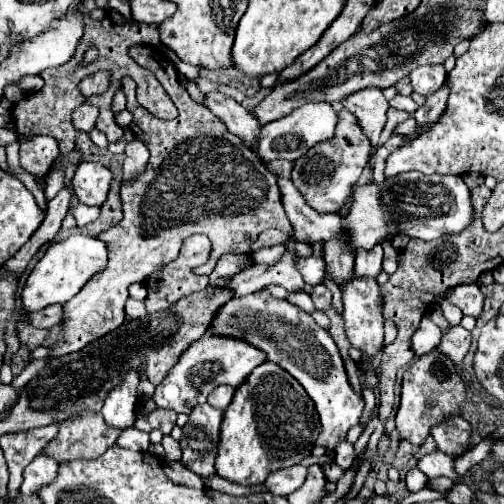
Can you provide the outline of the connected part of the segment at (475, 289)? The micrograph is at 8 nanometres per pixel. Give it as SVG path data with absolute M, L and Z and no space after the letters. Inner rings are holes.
M472 283L472 285L458 285L456 289L450 289L446 299L450 303L454 303L456 307L460 307L464 315L480 317L482 309L484 309L484 295L480 291L480 285L476 285L476 283Z

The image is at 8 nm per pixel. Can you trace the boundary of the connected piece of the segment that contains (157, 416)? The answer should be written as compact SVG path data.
M154 409L146 417L138 417L134 425L146 433L154 429L160 429L162 433L170 433L172 427L176 425L176 413L172 413L170 409Z

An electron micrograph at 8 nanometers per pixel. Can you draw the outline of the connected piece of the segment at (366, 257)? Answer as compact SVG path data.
M374 245L372 249L358 249L356 253L356 265L354 265L354 273L356 275L368 275L368 277L376 277L382 271L382 247Z

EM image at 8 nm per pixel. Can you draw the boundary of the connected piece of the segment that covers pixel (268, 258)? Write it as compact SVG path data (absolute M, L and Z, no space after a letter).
M277 244L269 248L263 248L252 254L254 263L272 265L276 263L285 251L284 244Z

